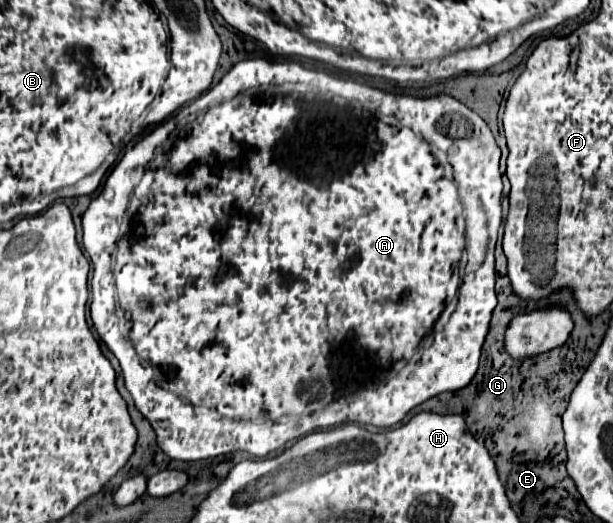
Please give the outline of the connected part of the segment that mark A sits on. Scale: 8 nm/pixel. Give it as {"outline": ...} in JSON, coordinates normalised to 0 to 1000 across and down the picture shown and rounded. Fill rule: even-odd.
{"outline":[[[431,111],[395,115],[359,151],[356,163],[343,166],[326,189],[316,189],[294,212],[333,216],[290,258],[281,258],[281,250],[297,228],[297,216],[268,231],[254,250],[228,266],[183,323],[163,373],[150,380],[134,415],[137,476],[153,507],[147,606],[163,648],[196,690],[206,744],[225,786],[245,805],[258,855],[277,878],[323,881],[382,862],[434,874],[460,862],[499,828],[558,809],[630,820],[653,809],[669,782],[695,763],[724,748],[747,748],[767,732],[780,706],[783,663],[811,583],[806,482],[821,424],[816,281],[783,220],[724,178],[708,185],[630,178],[579,155],[530,120],[499,111],[462,119]],[[679,250],[695,250],[701,273]],[[754,493],[760,493],[762,507],[750,545],[747,507]],[[726,593],[729,618],[721,625],[718,604]],[[711,627],[721,627],[721,633],[708,637],[705,660],[692,663],[685,686],[675,690],[672,683],[679,679],[685,652]],[[509,790],[515,790],[515,801],[499,801],[499,793]]]}

